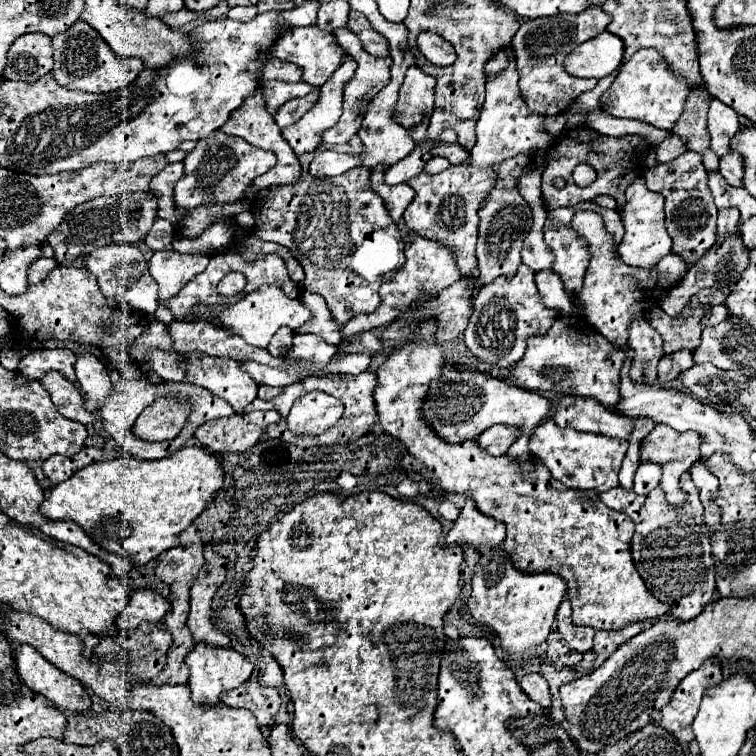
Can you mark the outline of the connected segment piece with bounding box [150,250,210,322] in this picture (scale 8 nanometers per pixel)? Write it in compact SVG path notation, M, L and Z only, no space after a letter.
M170 250L154 252L150 260L150 274L160 286L160 304L156 310L156 318L160 322L172 322L174 316L170 316L164 302L180 292L180 288L192 280L196 274L204 272L208 266L208 256L182 256L182 254L170 254Z

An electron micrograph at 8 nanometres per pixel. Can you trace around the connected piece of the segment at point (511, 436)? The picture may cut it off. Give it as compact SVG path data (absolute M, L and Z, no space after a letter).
M500 424L500 426L492 426L486 432L482 432L480 438L478 438L478 444L480 444L480 448L488 450L490 454L500 456L500 454L508 452L510 444L514 444L518 436L520 436L518 428Z

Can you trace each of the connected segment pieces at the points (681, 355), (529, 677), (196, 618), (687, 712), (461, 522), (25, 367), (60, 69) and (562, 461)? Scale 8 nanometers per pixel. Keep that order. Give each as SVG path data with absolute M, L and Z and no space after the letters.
M674 352L672 356L662 356L658 364L658 378L660 382L672 382L692 366L694 366L694 360L690 352Z
M526 674L520 680L520 688L534 700L538 702L542 708L550 708L550 692L548 692L548 684L540 674Z
M206 542L204 546L206 562L200 570L198 578L192 584L190 590L190 614L188 614L188 628L196 642L208 642L220 648L230 646L228 634L216 630L212 626L212 598L216 590L226 580L226 564L228 560L224 556L218 556L212 550L212 544Z
M706 660L698 670L690 672L674 690L672 700L662 710L660 724L672 732L680 742L694 740L692 720L698 712L700 700L708 688L722 680L722 670L716 660Z
M472 498L466 500L464 508L460 510L460 516L456 518L452 530L446 534L446 542L454 544L454 542L468 542L472 546L476 546L478 550L484 548L494 548L498 544L504 542L504 532L506 526L500 524L494 518L484 516Z
M36 350L22 356L18 370L28 378L44 378L48 372L60 372L68 382L76 382L76 356L68 350Z
M82 20L74 22L66 32L56 34L52 38L52 46L54 46L52 76L60 86L70 88L70 90L96 92L96 94L114 92L114 90L120 90L122 86L130 84L144 68L142 60L138 60L138 58L116 56L116 52L112 52L112 48L108 48L104 38L94 28L84 24Z
M552 420L540 424L530 436L530 452L538 456L550 474L568 488L606 492L618 486L618 470L628 450L626 440L606 438L602 434L582 434L572 428L560 428Z

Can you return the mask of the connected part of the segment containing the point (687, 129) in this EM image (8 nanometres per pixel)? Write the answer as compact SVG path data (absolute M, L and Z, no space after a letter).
M700 88L688 96L686 110L676 122L674 130L682 140L686 140L688 148L692 152L702 154L702 164L706 172L716 172L718 170L718 156L710 150L710 136L706 128L706 112L708 112L708 90Z

